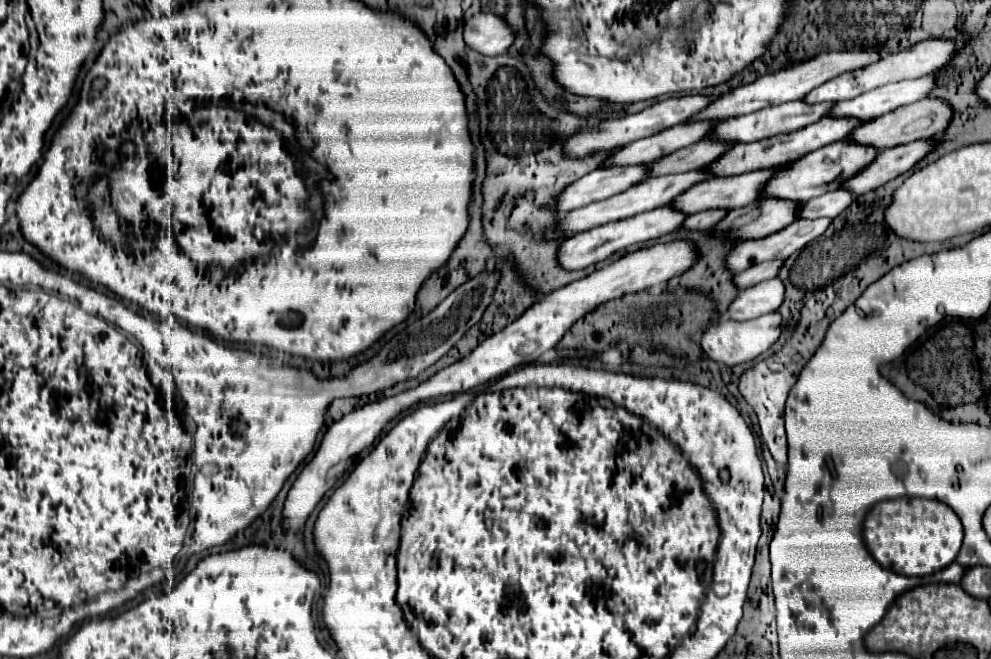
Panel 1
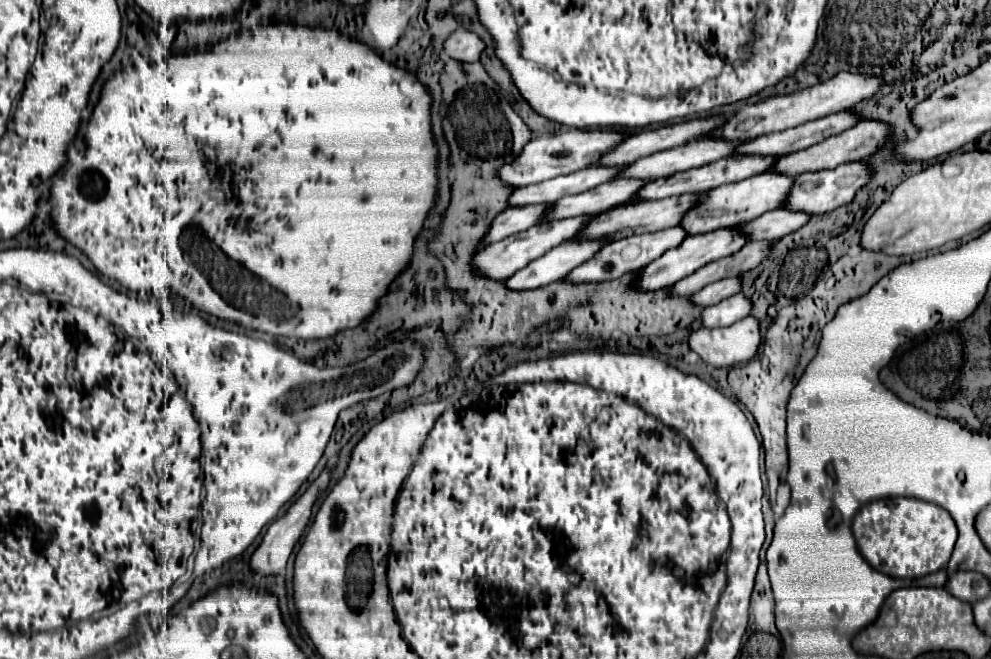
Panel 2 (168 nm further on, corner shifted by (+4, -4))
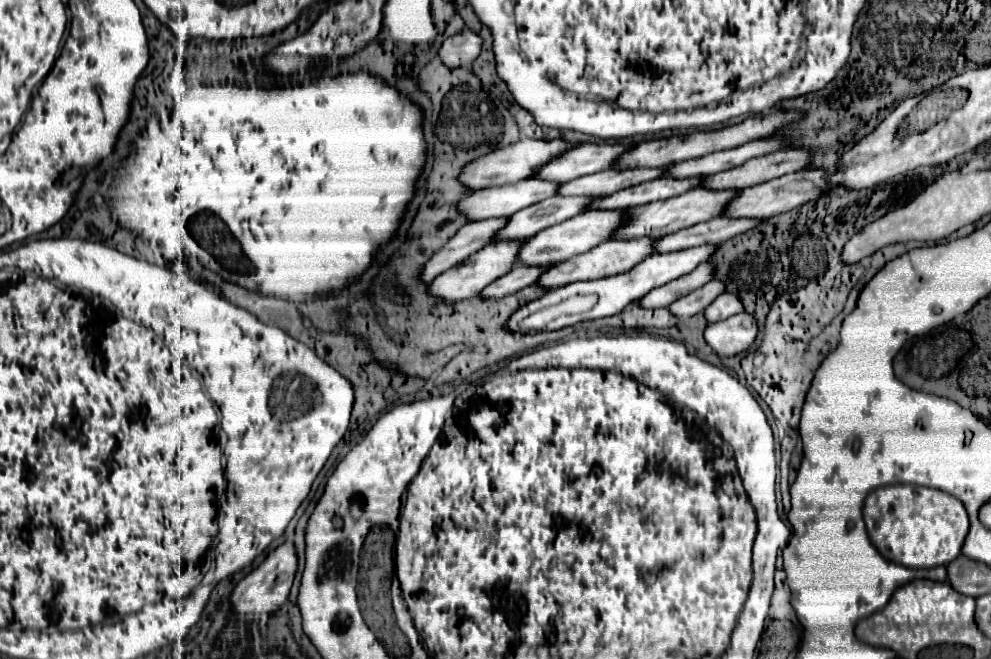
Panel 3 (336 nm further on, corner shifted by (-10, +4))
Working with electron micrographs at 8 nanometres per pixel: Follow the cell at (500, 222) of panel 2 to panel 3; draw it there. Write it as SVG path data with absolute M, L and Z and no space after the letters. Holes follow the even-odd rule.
M488 219L488 221L474 221L464 225L424 267L422 279L430 283L434 277L444 273L446 269L458 265L460 261L468 259L472 253L476 253L480 247L486 247L492 243L492 237L496 235L496 229L502 229L502 225L508 223L508 219Z

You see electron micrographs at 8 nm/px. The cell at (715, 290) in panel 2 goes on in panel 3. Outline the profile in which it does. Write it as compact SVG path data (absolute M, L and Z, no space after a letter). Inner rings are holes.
M716 279L716 281L710 281L706 285L702 285L700 289L680 297L672 307L670 311L676 315L676 317L692 317L700 311L706 309L706 305L710 305L712 299L716 299L720 293L724 293L724 281Z

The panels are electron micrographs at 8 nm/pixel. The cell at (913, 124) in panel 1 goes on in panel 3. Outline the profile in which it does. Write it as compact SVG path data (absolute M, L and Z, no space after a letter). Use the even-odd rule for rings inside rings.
M786 149L778 153L770 153L764 157L748 159L744 165L716 173L708 177L702 185L708 189L746 189L752 185L766 183L770 179L782 177L786 173L802 171L810 165L812 151L810 149Z

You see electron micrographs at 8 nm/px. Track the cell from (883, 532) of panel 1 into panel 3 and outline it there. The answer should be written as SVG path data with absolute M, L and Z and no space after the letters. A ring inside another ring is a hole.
M888 485L874 489L864 501L864 523L874 547L892 563L928 569L954 561L970 529L964 505L938 489L920 485Z

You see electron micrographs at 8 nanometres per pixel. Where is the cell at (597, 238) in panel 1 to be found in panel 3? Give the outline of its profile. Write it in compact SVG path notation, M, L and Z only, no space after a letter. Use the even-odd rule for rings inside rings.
M516 265L510 273L506 273L504 277L500 277L498 281L490 283L482 295L484 297L506 297L506 295L512 295L528 285L536 285L538 279L548 271L548 265L546 267L536 267L536 265Z

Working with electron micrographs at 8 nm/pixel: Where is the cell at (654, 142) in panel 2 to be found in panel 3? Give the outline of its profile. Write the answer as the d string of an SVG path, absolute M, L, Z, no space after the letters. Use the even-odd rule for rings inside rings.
M586 143L586 145L580 145L578 149L564 153L564 157L556 157L548 165L544 165L536 173L536 177L564 183L564 181L572 181L572 179L582 177L582 175L612 169L612 157L616 157L616 153L622 153L624 149L632 149L632 145L634 143L628 143L628 145L622 145L622 143L612 143L612 145L610 143L602 143L602 145Z

